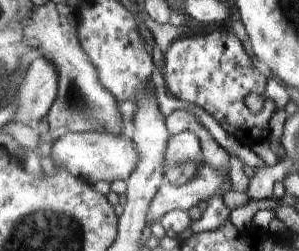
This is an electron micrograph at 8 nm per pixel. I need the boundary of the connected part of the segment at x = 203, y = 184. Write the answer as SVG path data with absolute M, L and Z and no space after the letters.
M202 162L189 184L176 186L164 181L149 205L147 221L159 221L160 217L174 209L188 212L192 207L197 207L199 202L209 201L217 193L223 193L223 177L225 175L219 169Z

